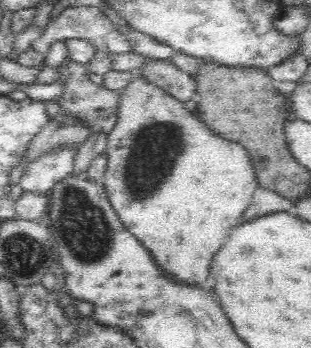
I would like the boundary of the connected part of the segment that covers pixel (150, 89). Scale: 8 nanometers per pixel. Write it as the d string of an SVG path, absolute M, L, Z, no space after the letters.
M140 74L133 77L132 82L126 88L118 91L118 94L120 106L118 106L117 121L114 128L109 132L108 143L104 151L106 153L107 167L102 183L106 196L122 224L150 251L152 259L158 263L160 271L166 273L166 277L170 275L172 279L182 281L183 284L202 287L209 278L212 257L220 250L220 246L228 240L228 234L230 234L234 226L238 226L241 223L244 210L248 208L249 204L252 204L253 194L258 186L251 158L239 143L228 142L228 140L216 136L196 116L192 116L192 112L188 112L182 101L170 96L164 89L152 84Z

